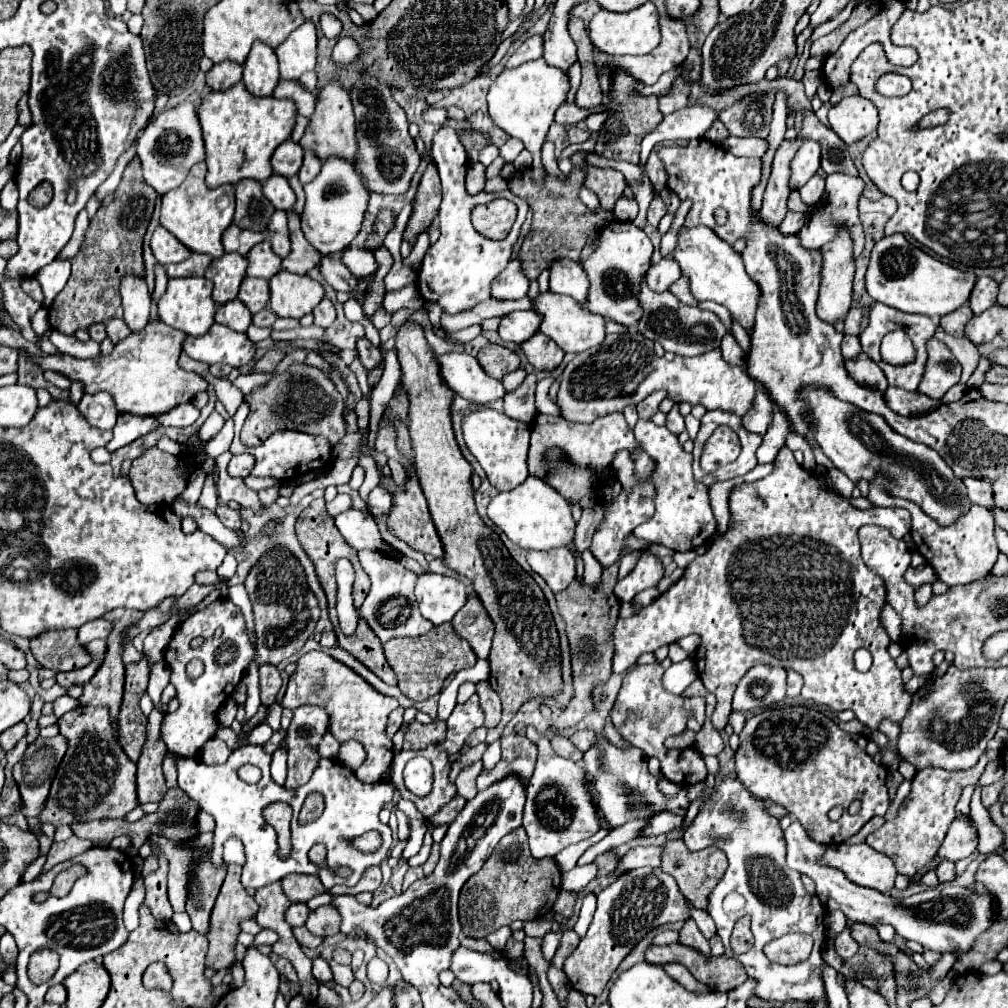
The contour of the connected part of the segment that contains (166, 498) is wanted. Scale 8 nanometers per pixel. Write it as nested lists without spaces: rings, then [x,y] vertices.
[[[158,448],[146,450],[140,458],[132,462],[128,474],[136,498],[144,506],[152,506],[152,504],[170,506],[174,498],[178,498],[186,488],[184,476],[176,472],[176,466],[178,466],[176,456],[166,454]]]

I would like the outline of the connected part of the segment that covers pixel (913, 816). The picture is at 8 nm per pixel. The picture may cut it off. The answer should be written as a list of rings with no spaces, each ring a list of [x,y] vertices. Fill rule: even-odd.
[[[982,754],[980,762],[974,768],[968,768],[964,772],[958,772],[958,770],[950,772],[950,770],[934,768],[934,766],[918,770],[912,780],[912,790],[906,796],[904,804],[898,808],[896,818],[886,822],[876,832],[872,832],[866,838],[866,844],[870,848],[886,854],[888,858],[892,858],[898,874],[914,876],[938,852],[938,848],[948,832],[948,826],[954,820],[954,806],[962,794],[962,788],[976,784],[978,778],[982,776],[986,764],[988,764],[988,756]]]

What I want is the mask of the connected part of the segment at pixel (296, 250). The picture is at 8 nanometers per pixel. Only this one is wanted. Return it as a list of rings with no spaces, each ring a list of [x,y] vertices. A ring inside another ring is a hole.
[[[294,210],[288,212],[288,228],[290,228],[290,242],[292,242],[292,252],[282,260],[282,268],[294,274],[306,274],[308,270],[316,268],[320,260],[320,252],[314,250],[308,240],[304,238],[300,226],[298,226],[298,214]]]

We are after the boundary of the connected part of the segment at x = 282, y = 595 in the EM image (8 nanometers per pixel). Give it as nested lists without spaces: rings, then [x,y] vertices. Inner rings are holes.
[[[286,548],[268,550],[248,572],[244,586],[254,606],[256,624],[256,664],[278,666],[282,660],[296,654],[312,636],[320,608],[318,598],[308,588],[306,574],[296,556]]]

